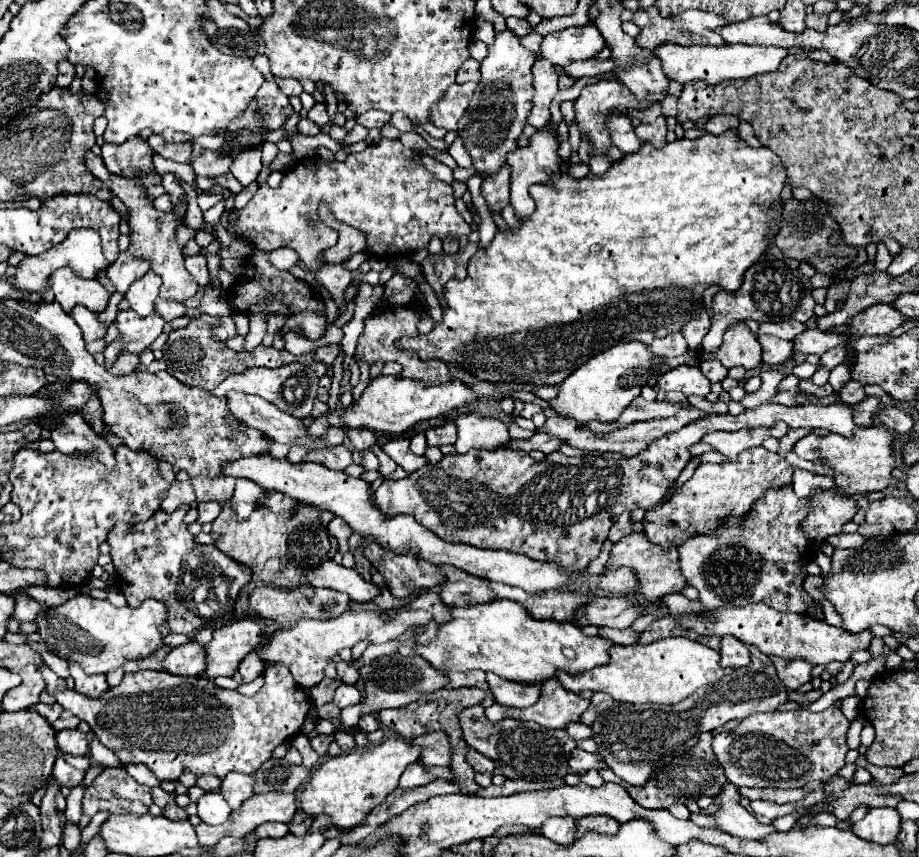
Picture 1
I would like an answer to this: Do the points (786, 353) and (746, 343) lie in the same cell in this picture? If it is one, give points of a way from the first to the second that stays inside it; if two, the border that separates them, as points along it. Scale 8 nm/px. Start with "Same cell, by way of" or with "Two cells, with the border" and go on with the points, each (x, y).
Two cells, with the border (757, 336), (758, 342), (760, 342), (760, 346), (762, 349), (762, 364)

